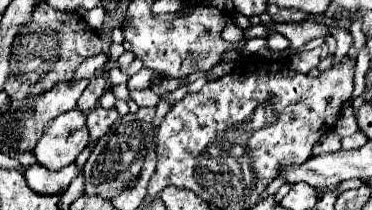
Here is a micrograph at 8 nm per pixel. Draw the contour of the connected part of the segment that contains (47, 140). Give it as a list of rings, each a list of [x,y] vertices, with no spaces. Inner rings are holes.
[[[72,109],[50,121],[46,135],[42,135],[36,143],[34,155],[42,167],[58,171],[74,163],[88,141],[90,137],[86,129],[86,115],[82,115],[78,109]]]

